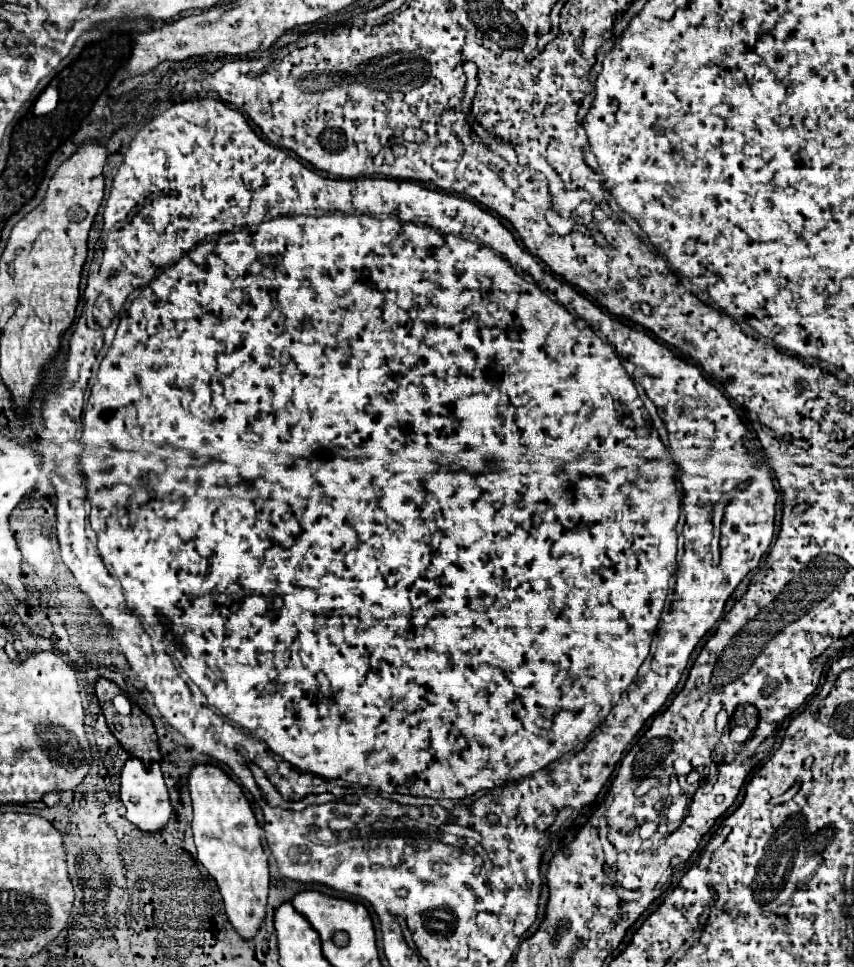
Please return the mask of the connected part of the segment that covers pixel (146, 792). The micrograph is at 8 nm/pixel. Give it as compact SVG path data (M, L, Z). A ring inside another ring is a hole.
M129 758L121 770L121 802L127 808L127 820L143 832L159 832L167 826L173 812L165 780L157 762L143 762L139 758Z

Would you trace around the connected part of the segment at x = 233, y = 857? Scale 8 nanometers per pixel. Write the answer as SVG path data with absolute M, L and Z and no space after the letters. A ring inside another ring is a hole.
M217 766L191 768L189 790L193 800L193 836L199 862L217 882L231 926L243 940L253 940L265 920L269 868L261 846L261 828L241 786Z

